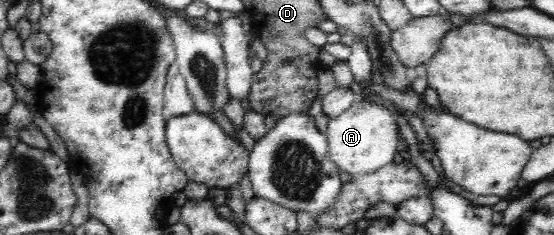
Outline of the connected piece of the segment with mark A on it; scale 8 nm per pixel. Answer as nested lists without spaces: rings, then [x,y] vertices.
[[[353,101],[353,105],[338,117],[329,119],[325,139],[329,159],[340,172],[372,173],[390,164],[397,153],[397,119],[382,105],[369,101]]]

